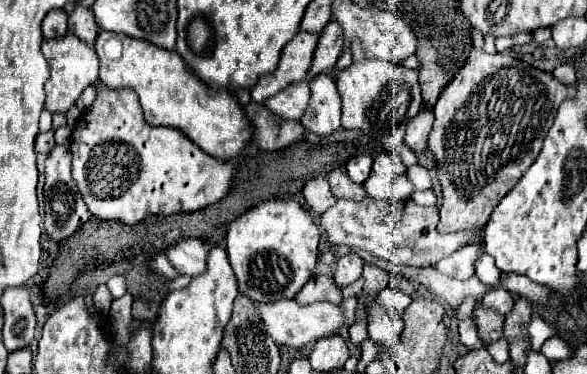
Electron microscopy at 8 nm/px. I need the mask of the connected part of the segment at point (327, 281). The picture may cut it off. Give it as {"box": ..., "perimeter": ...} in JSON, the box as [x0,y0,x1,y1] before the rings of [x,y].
{"box":[296,276,342,304],"perimeter":[[[312,276],[310,282],[304,284],[304,288],[296,296],[298,304],[314,304],[314,302],[330,302],[330,304],[342,304],[342,288],[336,286],[336,282],[330,276]]]}

